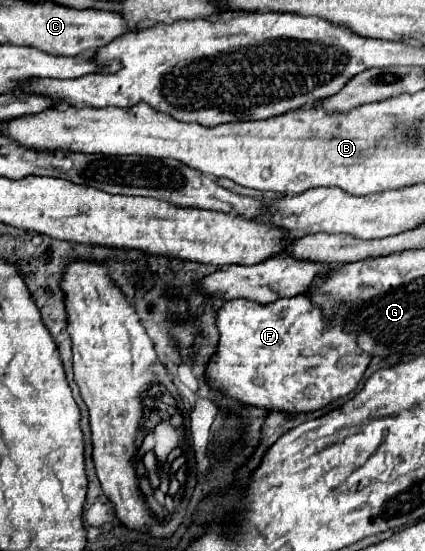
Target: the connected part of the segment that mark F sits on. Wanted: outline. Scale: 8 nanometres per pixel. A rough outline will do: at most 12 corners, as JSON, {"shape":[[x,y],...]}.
{"shape":[[304,295],[226,301],[208,385],[296,415],[370,363]]}

